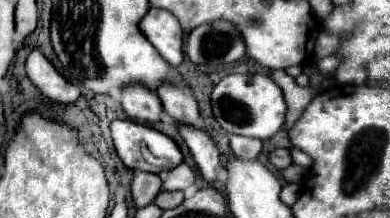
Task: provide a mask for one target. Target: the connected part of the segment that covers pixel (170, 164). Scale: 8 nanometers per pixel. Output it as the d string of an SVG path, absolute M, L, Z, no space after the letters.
M129 119L113 121L111 123L111 137L113 137L113 145L115 145L119 159L129 169L141 169L147 173L161 173L161 171L169 171L169 169L177 167L183 161L183 155L173 139L169 139L167 135L163 135L151 127L145 127L141 123L135 123Z

